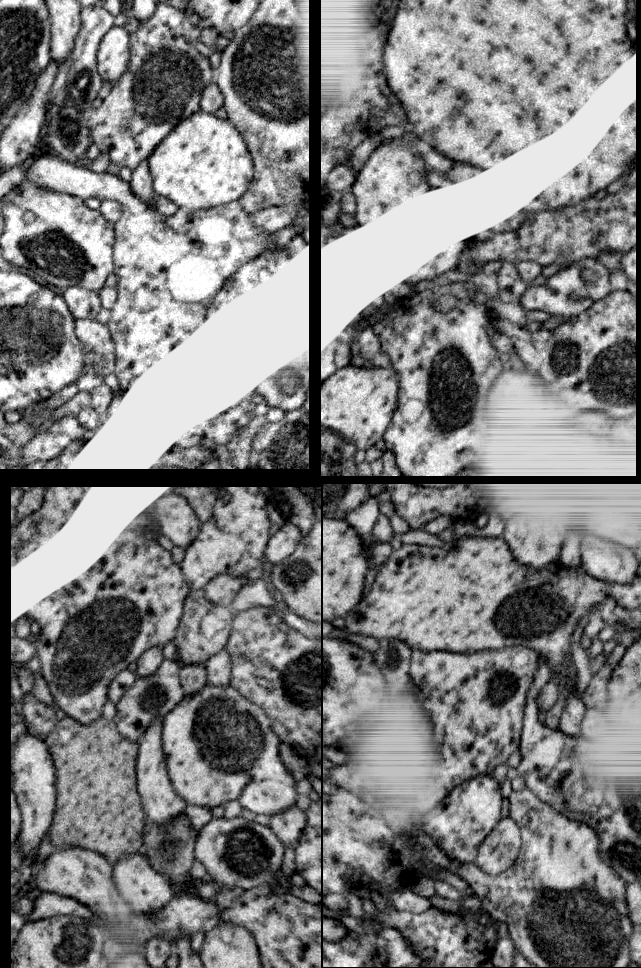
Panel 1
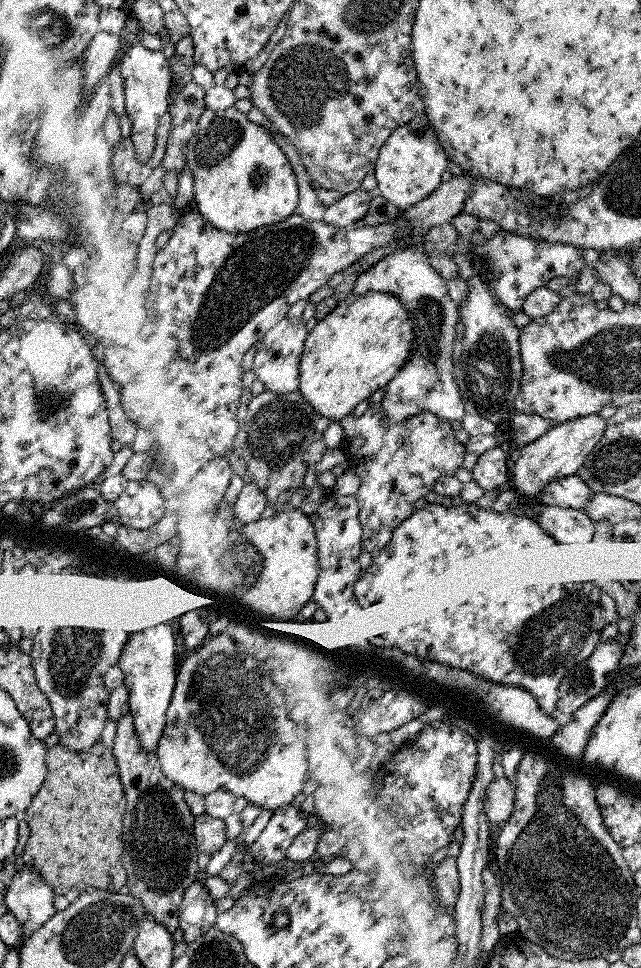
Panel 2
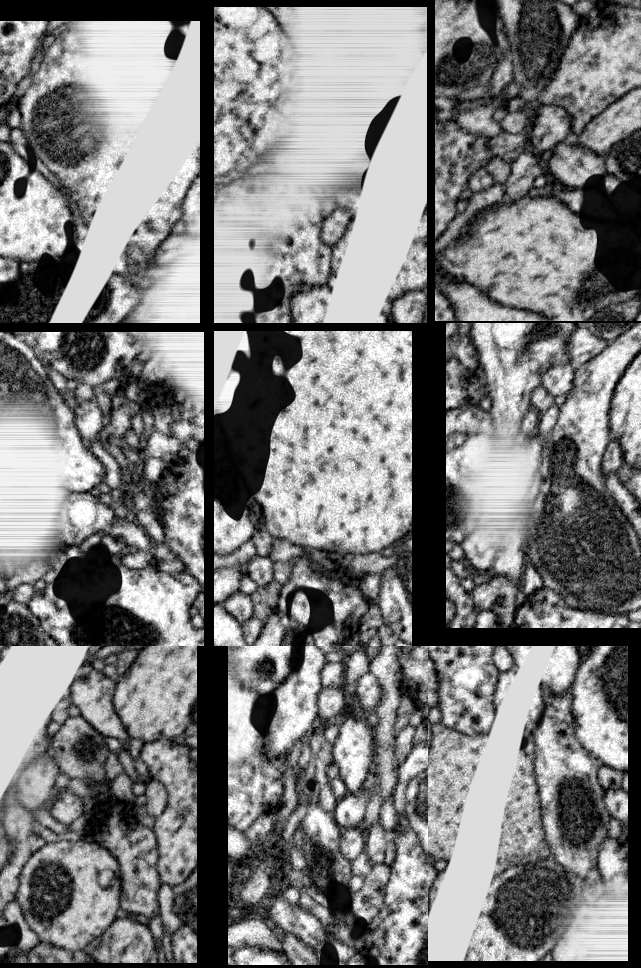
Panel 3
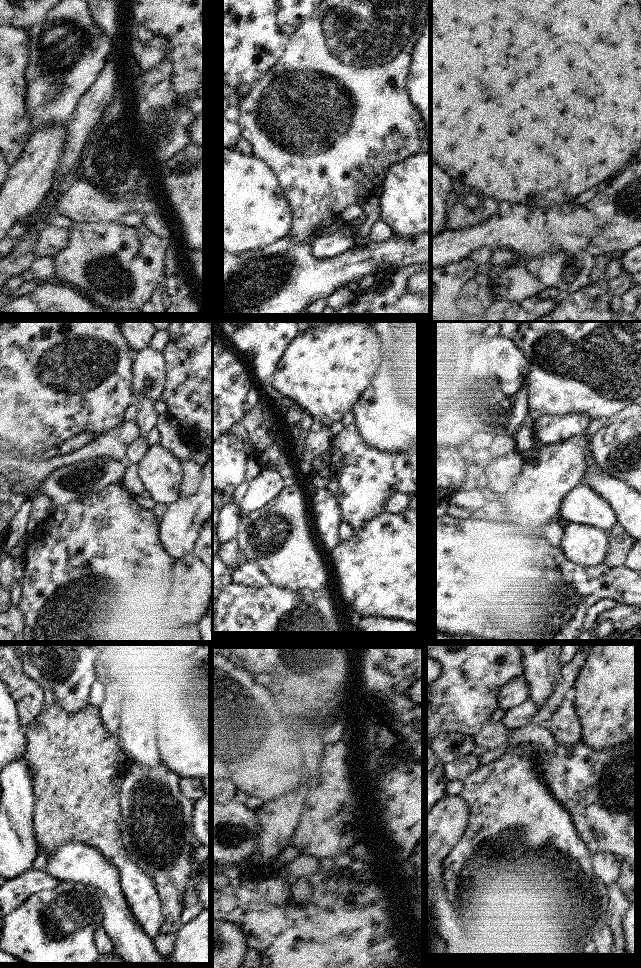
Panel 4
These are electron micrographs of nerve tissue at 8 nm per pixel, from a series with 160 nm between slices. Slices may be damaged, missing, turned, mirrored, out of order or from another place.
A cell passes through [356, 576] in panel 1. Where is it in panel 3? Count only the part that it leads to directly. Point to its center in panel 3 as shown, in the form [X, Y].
[72, 892]

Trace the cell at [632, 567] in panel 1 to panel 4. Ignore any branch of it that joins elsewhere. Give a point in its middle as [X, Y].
[584, 545]

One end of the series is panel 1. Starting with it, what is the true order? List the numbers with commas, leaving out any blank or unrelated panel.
1, 4, 2, 3

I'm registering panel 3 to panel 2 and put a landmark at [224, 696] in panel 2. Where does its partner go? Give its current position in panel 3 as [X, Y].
[0, 386]

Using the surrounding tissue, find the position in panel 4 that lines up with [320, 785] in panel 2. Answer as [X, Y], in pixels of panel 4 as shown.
[330, 780]

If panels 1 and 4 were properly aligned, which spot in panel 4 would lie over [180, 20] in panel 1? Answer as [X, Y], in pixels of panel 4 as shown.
[178, 64]

